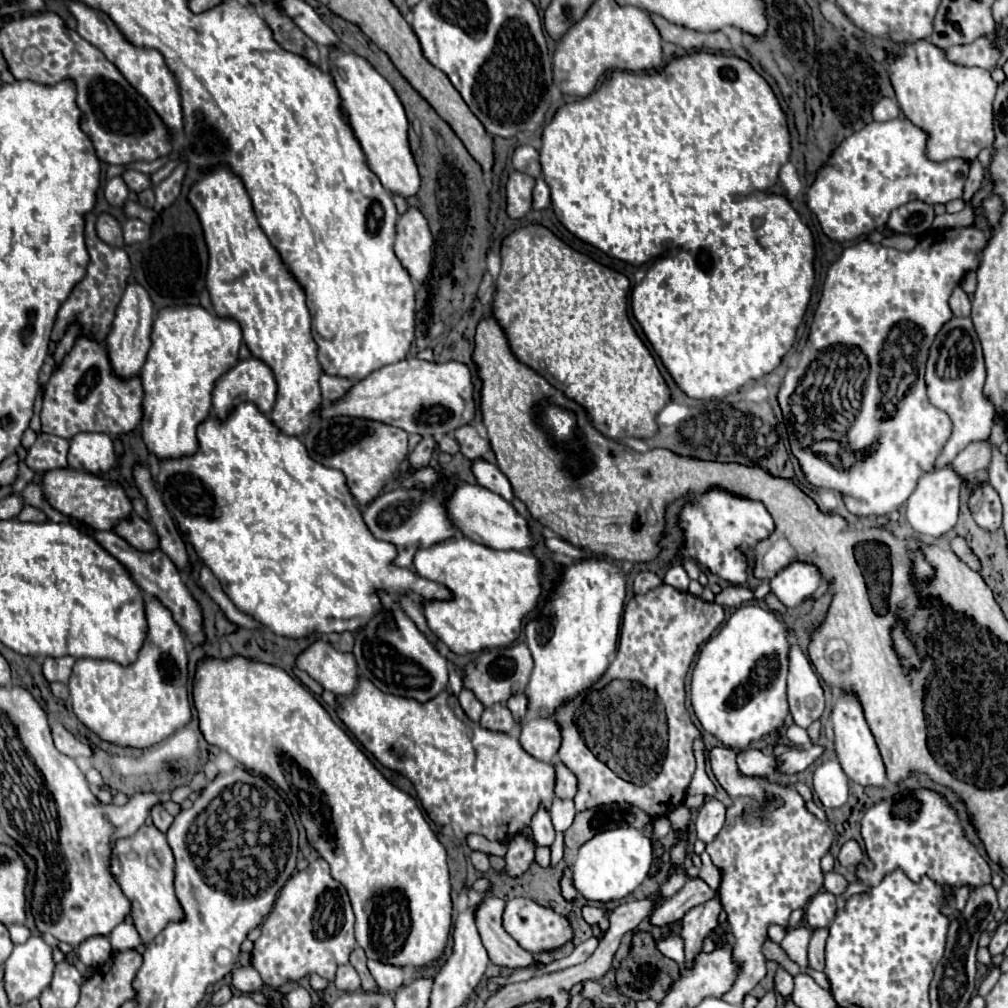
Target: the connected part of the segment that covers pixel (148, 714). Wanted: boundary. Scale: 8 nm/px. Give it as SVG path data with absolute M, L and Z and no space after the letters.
M157 599L145 601L147 639L139 651L139 657L131 665L119 665L107 659L77 659L69 679L69 691L75 715L99 737L123 747L149 747L191 721L191 707L187 699L187 651L181 627L175 623L173 613Z

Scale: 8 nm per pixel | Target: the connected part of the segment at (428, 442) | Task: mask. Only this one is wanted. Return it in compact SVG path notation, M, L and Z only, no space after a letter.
M433 437L423 439L423 441L415 447L415 451L411 453L409 463L411 463L413 467L423 467L423 465L429 463L429 459L433 457L433 453L435 453L435 439L433 439Z

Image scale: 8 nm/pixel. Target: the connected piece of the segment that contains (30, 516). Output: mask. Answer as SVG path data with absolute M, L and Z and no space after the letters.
M27 505L27 507L23 507L19 519L21 519L21 521L33 521L33 523L45 523L45 521L47 521L47 515L45 515L41 509Z

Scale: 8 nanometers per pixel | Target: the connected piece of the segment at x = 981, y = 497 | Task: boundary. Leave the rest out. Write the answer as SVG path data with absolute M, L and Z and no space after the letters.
M979 481L979 485L971 491L969 509L979 527L995 531L1001 527L1001 503L997 491L987 481Z

